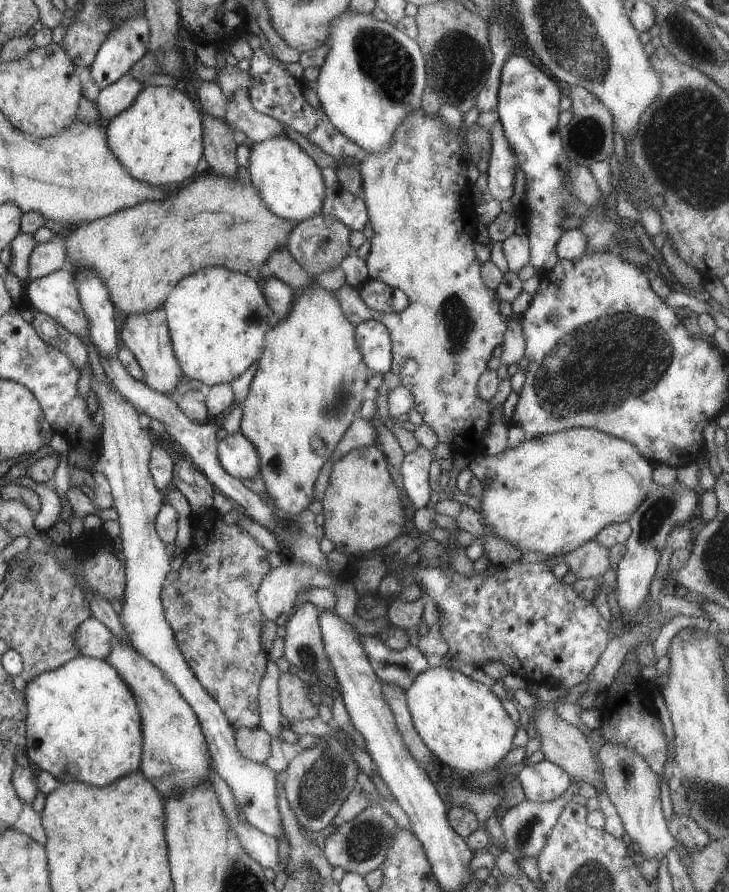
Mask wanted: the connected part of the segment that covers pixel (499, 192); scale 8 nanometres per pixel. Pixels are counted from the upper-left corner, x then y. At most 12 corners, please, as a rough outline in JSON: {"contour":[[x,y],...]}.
{"contour":[[500,120],[488,130],[488,190],[500,203],[514,194],[517,159]]}

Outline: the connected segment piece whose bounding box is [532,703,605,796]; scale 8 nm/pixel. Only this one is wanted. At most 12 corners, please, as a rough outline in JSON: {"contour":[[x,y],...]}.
{"contour":[[552,703],[532,719],[545,760],[605,792],[586,736]]}

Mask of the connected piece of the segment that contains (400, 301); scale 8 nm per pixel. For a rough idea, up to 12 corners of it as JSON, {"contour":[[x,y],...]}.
{"contour":[[379,279],[357,289],[372,311],[400,313],[409,299]]}

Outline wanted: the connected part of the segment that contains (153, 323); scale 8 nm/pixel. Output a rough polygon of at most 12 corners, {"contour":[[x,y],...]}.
{"contour":[[163,307],[128,316],[120,338],[143,384],[174,398],[186,378]]}

